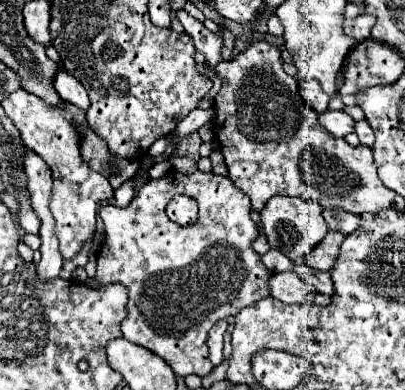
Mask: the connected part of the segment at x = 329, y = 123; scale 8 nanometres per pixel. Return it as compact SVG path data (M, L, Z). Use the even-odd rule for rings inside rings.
M327 109L325 113L319 115L319 123L329 131L333 133L335 137L345 137L353 131L353 119L345 113L345 111L331 111Z

